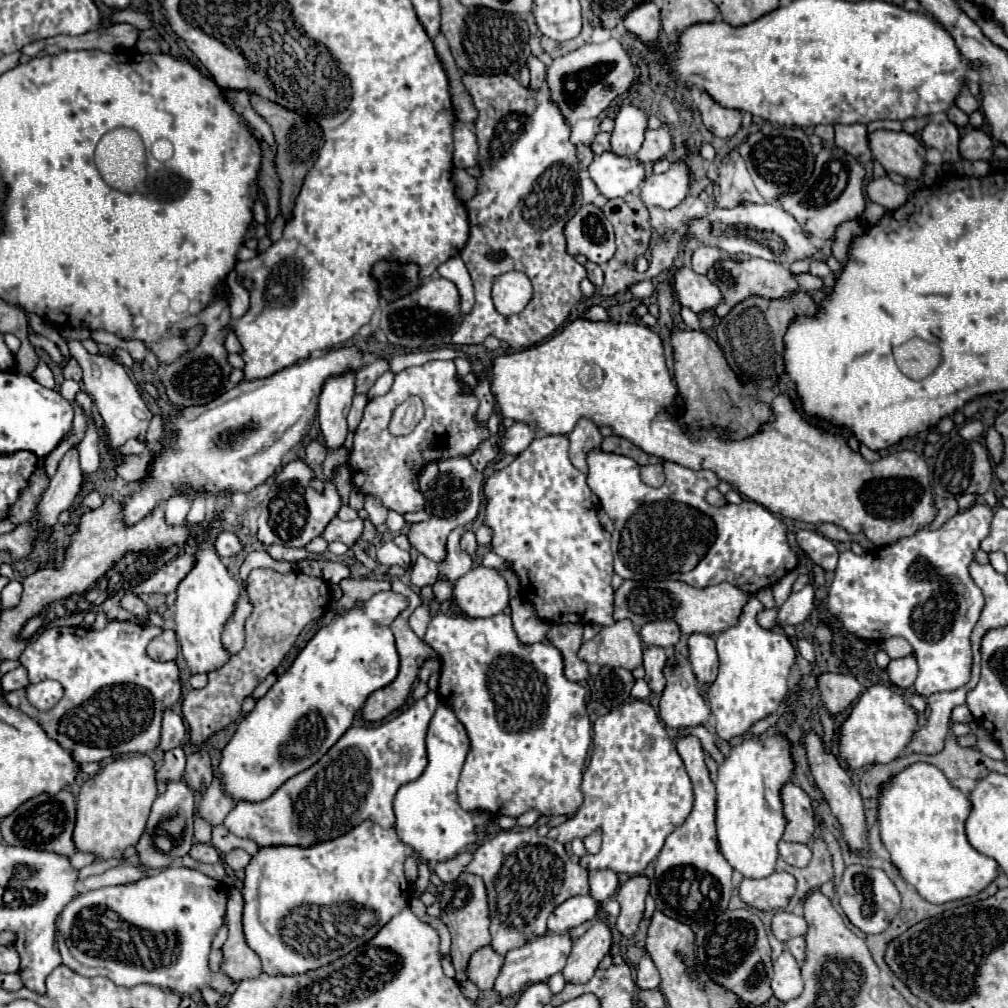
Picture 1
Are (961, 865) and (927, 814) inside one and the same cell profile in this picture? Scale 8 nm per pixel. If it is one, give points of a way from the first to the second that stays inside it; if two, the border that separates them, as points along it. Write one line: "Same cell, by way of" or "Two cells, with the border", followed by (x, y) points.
Same cell, by way of (933, 827)

